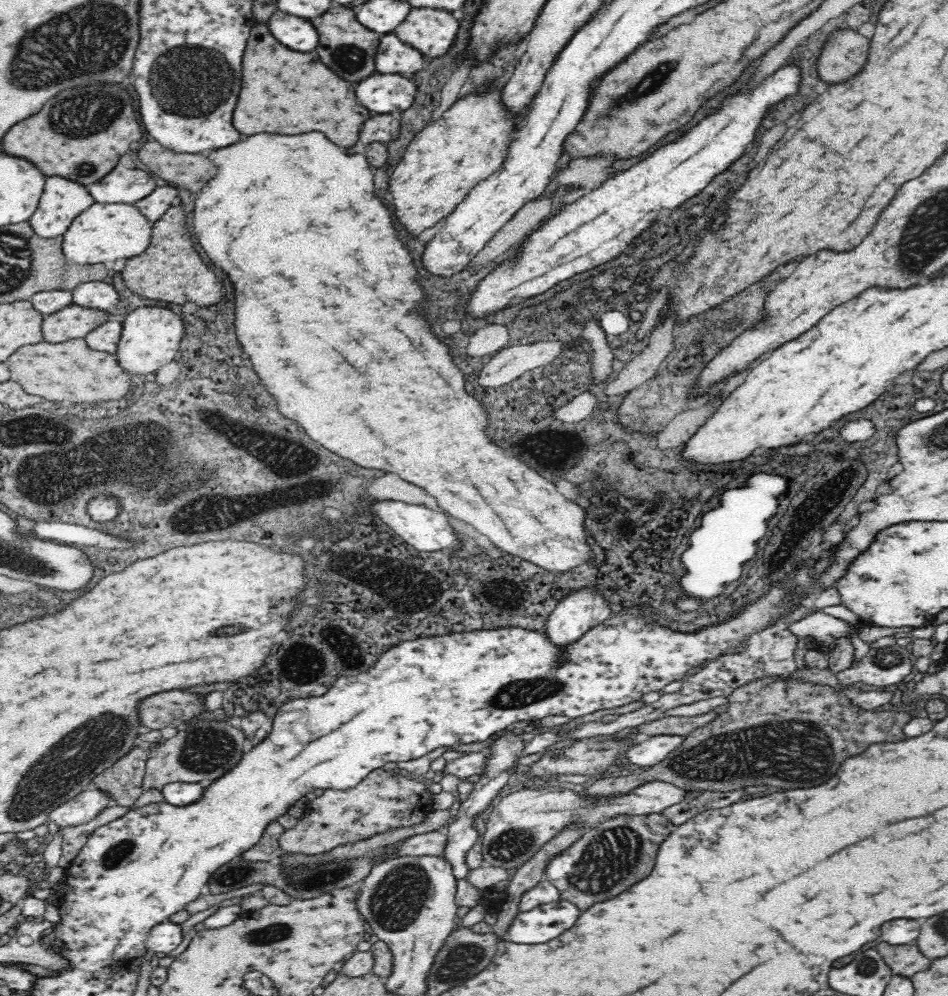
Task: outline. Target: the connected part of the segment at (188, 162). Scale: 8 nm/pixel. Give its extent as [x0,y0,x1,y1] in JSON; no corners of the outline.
[138,142,216,194]

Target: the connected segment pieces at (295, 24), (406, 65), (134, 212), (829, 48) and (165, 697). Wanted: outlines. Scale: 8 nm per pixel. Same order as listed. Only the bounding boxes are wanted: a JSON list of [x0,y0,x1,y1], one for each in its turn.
[[268,10,318,52],[374,32,426,78],[62,204,152,267],[817,29,868,82],[138,690,204,730]]

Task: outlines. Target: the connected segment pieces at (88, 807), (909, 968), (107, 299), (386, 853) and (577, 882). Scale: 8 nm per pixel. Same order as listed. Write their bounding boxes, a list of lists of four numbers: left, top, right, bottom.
[[47,790,108,830],[878,942,930,978],[71,280,119,312],[205,837,408,900],[546,813,676,908]]

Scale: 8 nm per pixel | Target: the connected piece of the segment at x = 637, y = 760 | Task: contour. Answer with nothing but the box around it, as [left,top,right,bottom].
[623,734,684,767]

